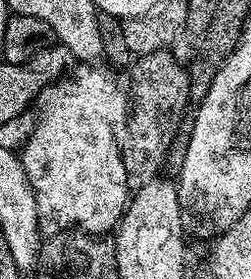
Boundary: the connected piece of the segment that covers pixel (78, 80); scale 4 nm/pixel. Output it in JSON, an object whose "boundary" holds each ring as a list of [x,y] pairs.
{"boundary":[[[79,65],[37,98],[39,124],[32,129],[21,158],[37,197],[39,222],[48,232],[79,228],[103,237],[106,231],[116,230],[126,213],[129,184],[119,138],[127,133],[129,95],[114,74],[111,69],[103,72],[99,65]]]}

